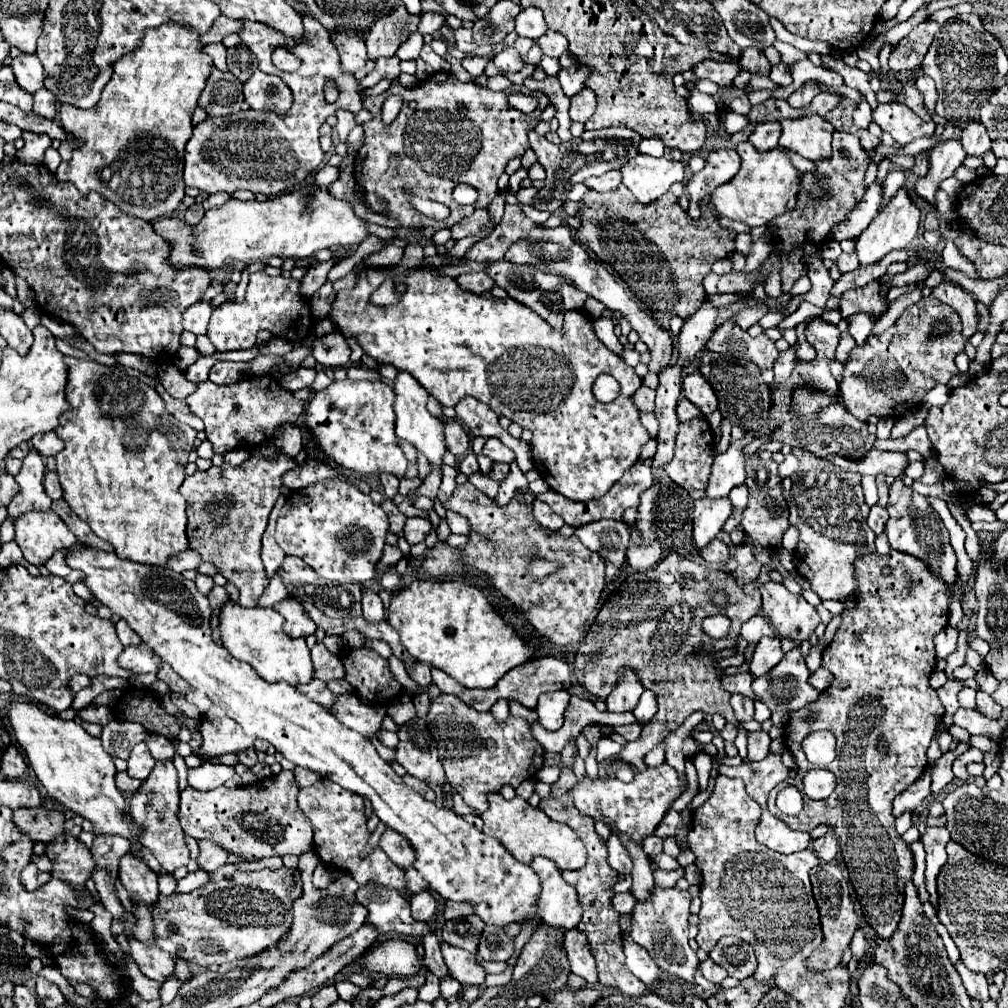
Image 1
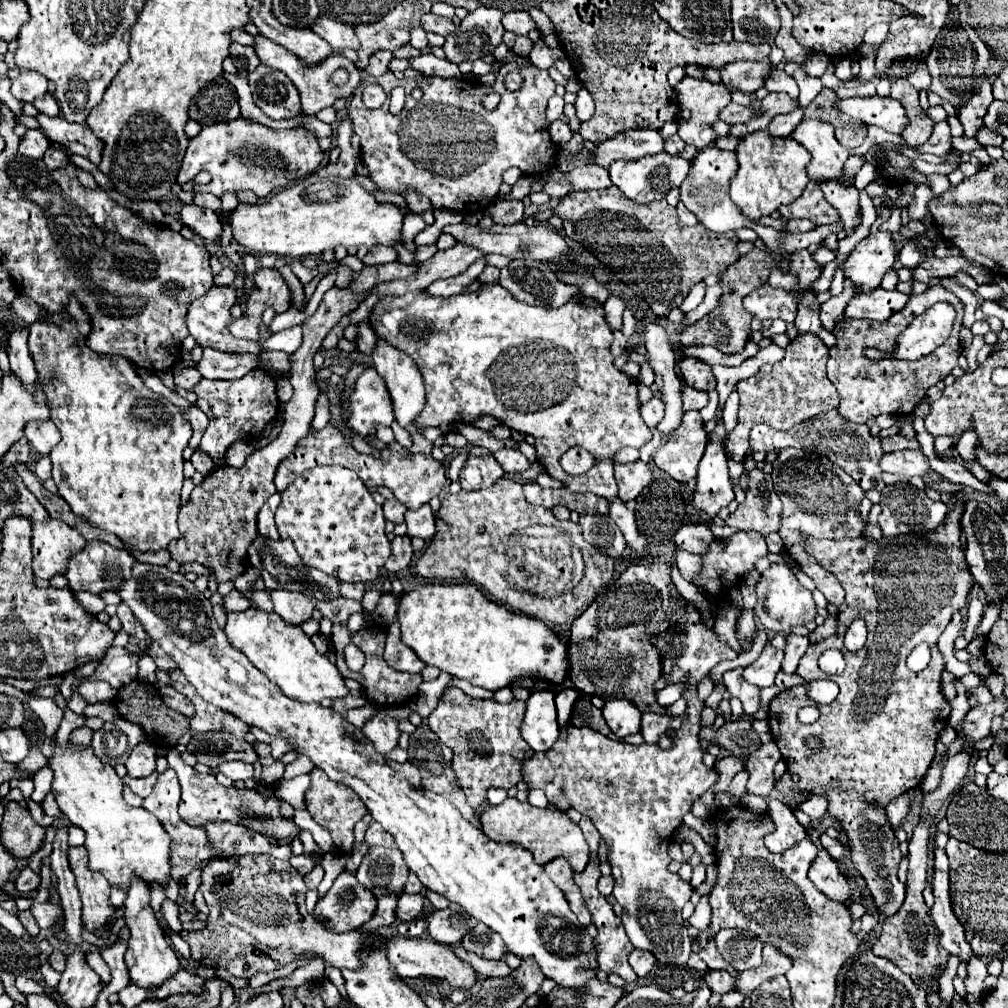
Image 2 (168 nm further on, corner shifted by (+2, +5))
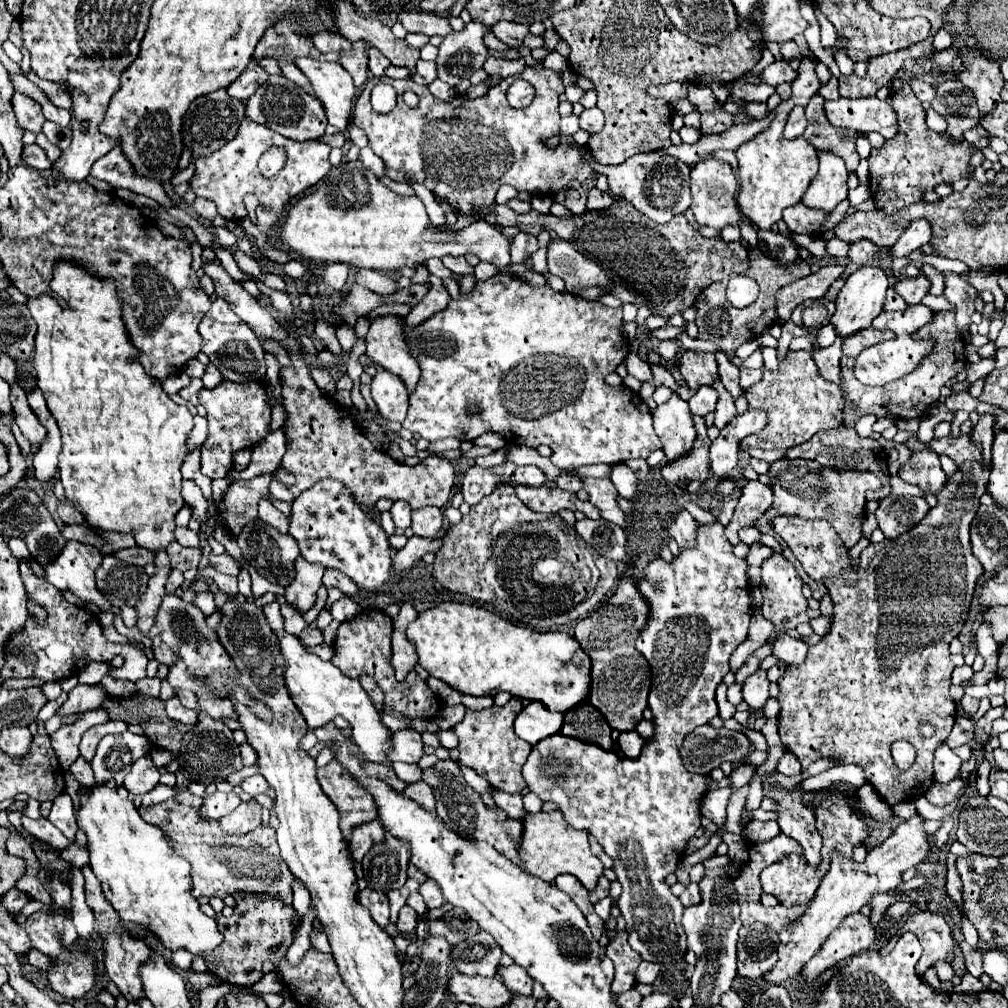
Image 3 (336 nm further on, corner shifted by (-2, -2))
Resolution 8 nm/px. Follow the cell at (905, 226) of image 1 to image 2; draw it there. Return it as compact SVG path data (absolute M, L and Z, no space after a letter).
M878 230L874 236L862 240L844 264L844 278L848 278L856 294L866 294L880 288L884 274L896 262L896 244L890 232Z

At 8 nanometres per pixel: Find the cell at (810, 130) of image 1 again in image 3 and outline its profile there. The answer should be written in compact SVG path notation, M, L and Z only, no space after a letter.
M818 149L818 161L820 161L820 171L812 179L802 201L808 207L832 211L842 199L848 197L848 187L846 187L848 171L844 161L832 151Z

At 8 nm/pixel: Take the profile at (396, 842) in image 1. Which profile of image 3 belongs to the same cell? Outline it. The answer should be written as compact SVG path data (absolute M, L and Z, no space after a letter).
M370 821L368 825L358 825L352 833L352 839L350 839L350 853L352 853L352 859L354 861L362 861L362 857L376 845L384 841L384 829L380 825L380 821Z

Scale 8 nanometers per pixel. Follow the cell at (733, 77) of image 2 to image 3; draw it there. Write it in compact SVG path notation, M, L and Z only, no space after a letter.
M774 61L772 65L768 65L762 73L760 79L772 87L780 85L780 83L792 83L796 79L796 71L786 63L786 61Z

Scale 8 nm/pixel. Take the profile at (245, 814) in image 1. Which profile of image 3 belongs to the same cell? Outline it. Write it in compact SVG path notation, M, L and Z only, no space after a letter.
M214 791L210 795L204 795L204 803L198 809L198 815L206 821L218 821L220 817L232 813L238 805L240 805L240 799L236 793Z

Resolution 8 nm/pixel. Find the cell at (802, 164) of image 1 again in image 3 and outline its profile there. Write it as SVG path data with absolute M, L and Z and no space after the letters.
M860 239L860 241L856 241L856 243L850 243L848 257L850 257L856 265L868 265L868 263L872 263L872 257L874 257L876 251L878 251L876 245L872 245L872 243L866 241L866 239Z

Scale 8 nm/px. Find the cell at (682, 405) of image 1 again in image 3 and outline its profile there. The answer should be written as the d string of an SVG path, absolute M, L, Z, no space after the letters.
M700 387L694 397L688 401L690 405L690 413L692 415L708 415L708 413L714 413L716 409L716 403L718 403L718 393L714 387Z

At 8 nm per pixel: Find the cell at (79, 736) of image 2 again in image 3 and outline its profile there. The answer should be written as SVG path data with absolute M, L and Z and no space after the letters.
M82 755L70 765L70 771L72 771L74 777L80 781L80 785L92 785L92 781L94 781L92 767L90 767L90 763L88 763Z

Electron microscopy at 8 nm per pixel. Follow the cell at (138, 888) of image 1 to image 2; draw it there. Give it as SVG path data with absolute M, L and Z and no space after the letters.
M142 880L132 882L124 906L126 906L124 918L126 918L126 924L130 928L130 940L128 940L128 950L126 950L124 962L128 966L130 978L140 988L146 988L146 990L160 988L168 978L172 978L172 974L176 974L180 970L180 962L178 962L172 946L166 942L162 928L158 926L158 920L150 908L148 886Z

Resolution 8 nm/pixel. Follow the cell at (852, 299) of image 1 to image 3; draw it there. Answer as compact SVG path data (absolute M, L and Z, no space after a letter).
M908 305L906 311L882 311L874 321L874 329L890 329L896 335L910 335L932 321L932 309L924 305Z

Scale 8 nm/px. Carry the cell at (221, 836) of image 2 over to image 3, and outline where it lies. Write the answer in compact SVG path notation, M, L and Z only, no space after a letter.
M252 799L246 803L240 803L236 811L232 811L228 817L222 817L218 823L226 835L246 835L260 827L260 805Z

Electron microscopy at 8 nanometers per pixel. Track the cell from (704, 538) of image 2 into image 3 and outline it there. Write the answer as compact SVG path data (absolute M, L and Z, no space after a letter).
M682 511L670 525L670 535L682 549L696 545L696 533L698 533L698 521L688 511Z

